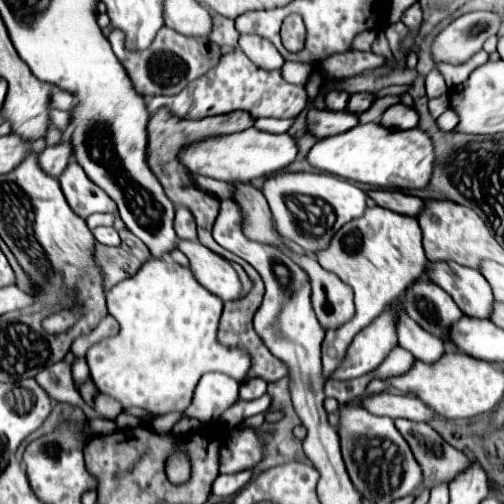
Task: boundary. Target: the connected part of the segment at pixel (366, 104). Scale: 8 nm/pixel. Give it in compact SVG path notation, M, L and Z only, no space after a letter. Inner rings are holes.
M353 93L353 95L349 95L347 111L351 111L351 113L361 113L361 111L369 109L373 101L375 101L375 97L373 97L371 93Z

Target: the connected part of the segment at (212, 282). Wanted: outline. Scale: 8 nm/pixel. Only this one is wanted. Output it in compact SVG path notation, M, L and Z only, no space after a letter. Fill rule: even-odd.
M177 241L177 249L187 255L189 269L193 271L195 279L213 295L221 297L223 301L239 299L249 293L249 277L239 265L231 265L227 259L215 255L211 249L203 247L199 241ZM245 281L245 289L243 289Z

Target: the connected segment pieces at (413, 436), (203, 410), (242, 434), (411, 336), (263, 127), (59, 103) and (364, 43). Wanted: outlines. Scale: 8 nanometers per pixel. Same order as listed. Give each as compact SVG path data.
M397 419L395 421L395 427L397 431L403 435L403 439L409 443L419 467L421 467L421 473L423 473L423 481L421 481L421 487L413 493L415 497L423 491L423 489L433 489L435 485L439 483L451 483L459 473L463 473L469 465L471 465L471 457L467 457L463 451L457 451L455 447L451 447L437 431L433 431L427 423L423 421L409 421L409 419Z
M207 373L201 377L191 407L185 411L189 417L221 417L239 399L239 383L221 373Z
M231 429L219 453L221 473L253 469L263 457L263 443L253 429Z
M405 313L397 315L395 325L397 325L399 345L403 349L411 351L413 357L417 357L425 363L435 363L445 353L445 345L441 343L441 339L427 333L423 327L419 327L409 315L405 315Z
M255 119L253 127L267 133L287 133L289 125L293 125L293 119Z
M53 89L51 97L49 97L49 107L51 109L61 109L61 111L71 111L73 107L73 95L69 95L67 91L61 91L61 89Z
M365 31L357 37L357 41L353 41L353 49L359 49L359 51L371 51L371 45L375 41L375 33L373 31Z

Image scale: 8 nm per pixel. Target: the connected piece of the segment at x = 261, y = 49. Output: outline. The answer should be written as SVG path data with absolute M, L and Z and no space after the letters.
M241 35L239 47L243 49L245 55L249 55L249 59L257 67L261 67L265 71L281 69L281 65L285 63L283 57L279 55L279 51L267 39L261 39L259 35Z

